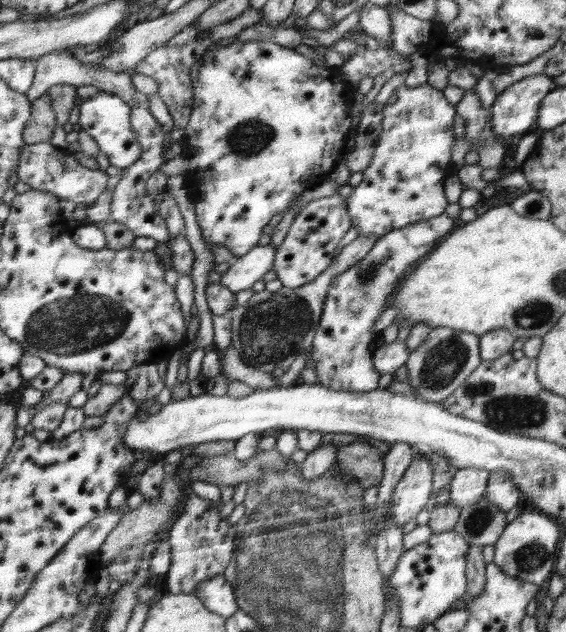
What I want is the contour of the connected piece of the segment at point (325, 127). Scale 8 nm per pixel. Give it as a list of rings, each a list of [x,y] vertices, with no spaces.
[[[264,40],[264,41],[231,41],[223,45],[214,46],[204,54],[203,62],[198,66],[198,79],[194,82],[194,95],[196,101],[193,105],[193,115],[191,123],[184,130],[184,135],[180,142],[184,145],[184,157],[190,162],[190,169],[186,171],[184,177],[188,181],[190,193],[194,200],[194,214],[200,230],[202,230],[202,240],[209,248],[212,246],[224,246],[236,258],[248,254],[252,247],[258,243],[262,229],[268,225],[268,221],[277,213],[284,211],[291,201],[296,200],[300,194],[308,190],[313,190],[322,185],[329,177],[330,172],[338,164],[344,163],[347,157],[346,144],[350,139],[350,132],[354,132],[354,119],[352,107],[354,107],[355,87],[351,82],[342,79],[342,71],[335,67],[319,67],[314,63],[314,59],[298,53],[294,48],[287,48],[283,45]]]

